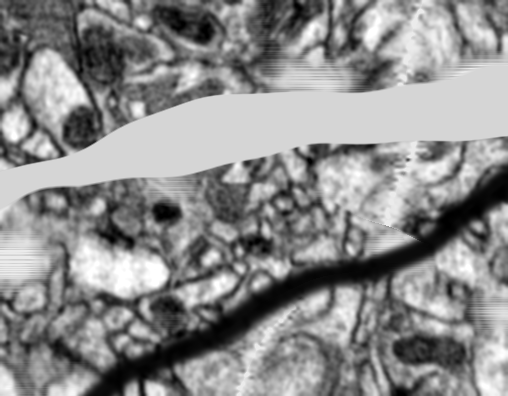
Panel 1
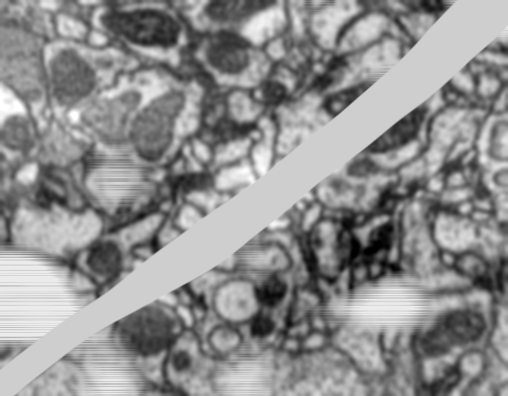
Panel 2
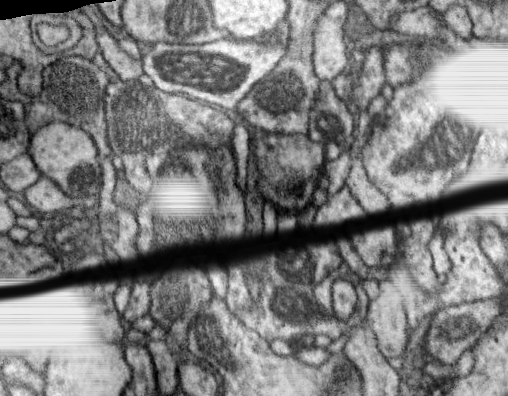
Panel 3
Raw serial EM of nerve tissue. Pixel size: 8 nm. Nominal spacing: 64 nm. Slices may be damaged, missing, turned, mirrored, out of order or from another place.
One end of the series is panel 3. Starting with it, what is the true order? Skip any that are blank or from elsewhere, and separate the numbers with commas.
3, 2, 1

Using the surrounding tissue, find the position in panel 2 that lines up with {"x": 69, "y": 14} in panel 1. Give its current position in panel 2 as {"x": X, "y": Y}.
{"x": 36, "y": 51}

